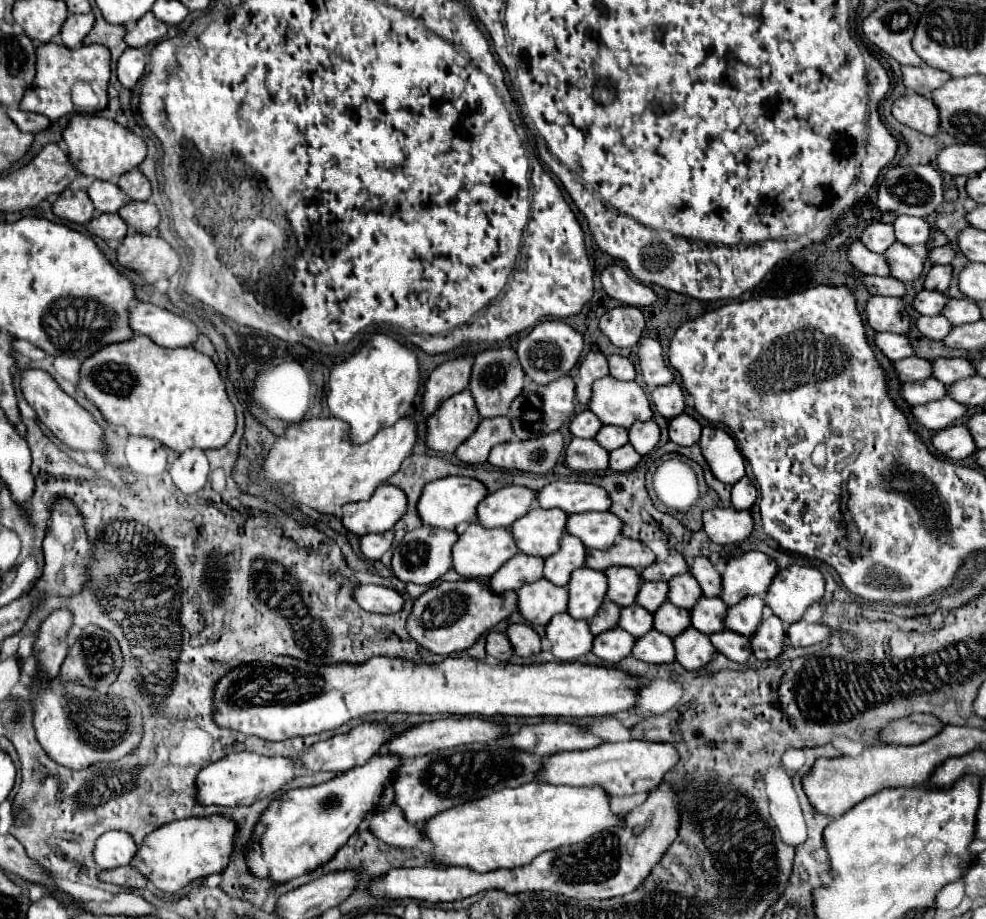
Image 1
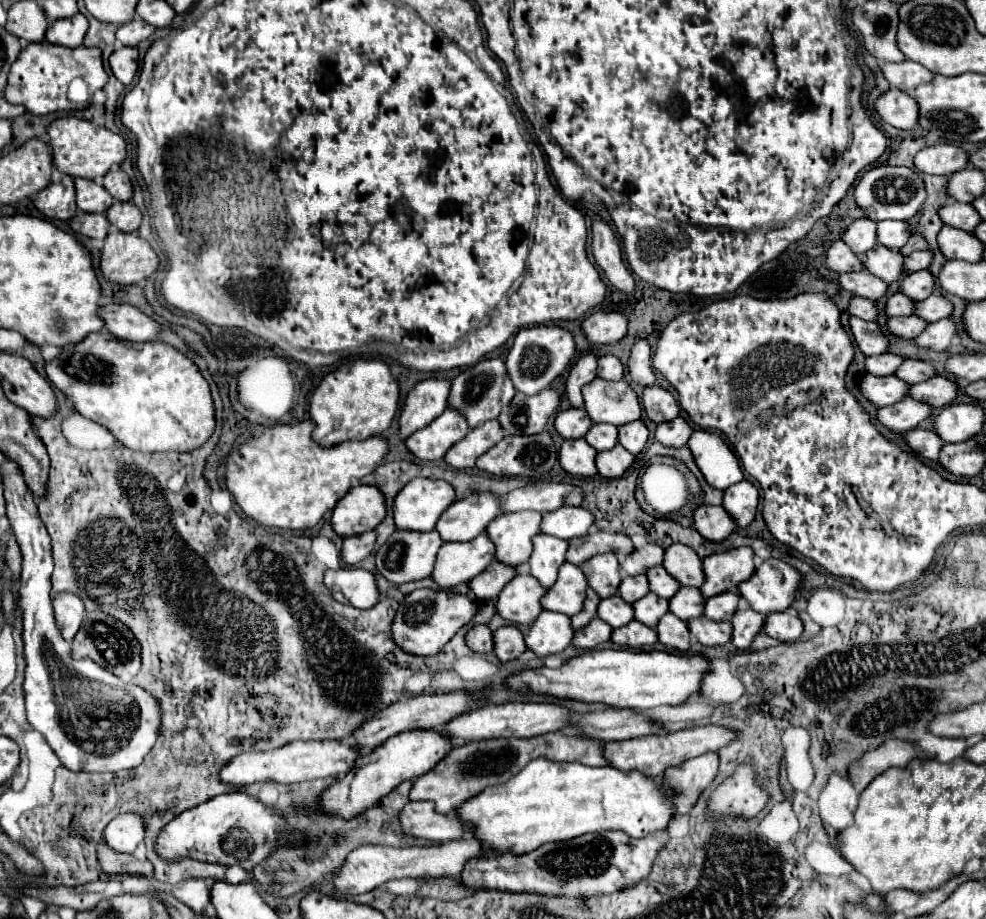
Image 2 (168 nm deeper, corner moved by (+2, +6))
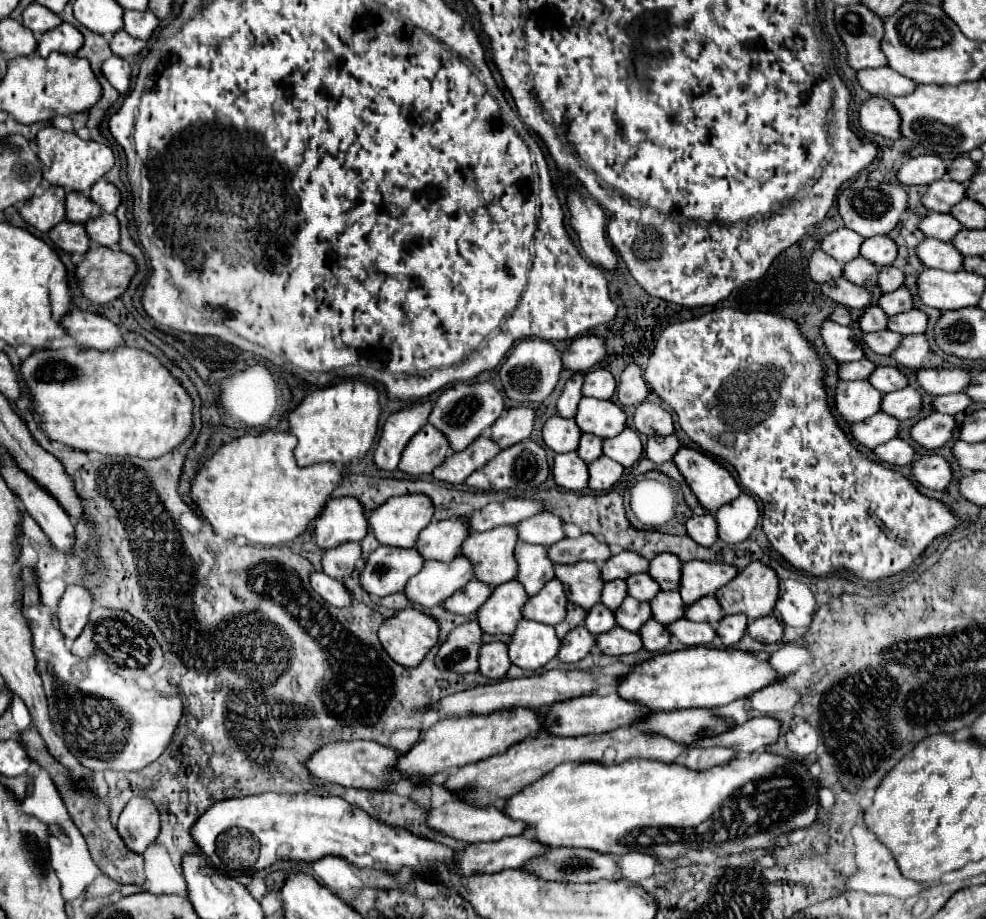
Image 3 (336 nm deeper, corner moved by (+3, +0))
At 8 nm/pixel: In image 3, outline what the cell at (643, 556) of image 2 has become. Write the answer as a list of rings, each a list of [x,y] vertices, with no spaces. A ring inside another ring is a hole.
[[[624,551],[624,553],[620,553],[620,555],[610,557],[610,559],[602,565],[602,575],[604,575],[604,581],[628,579],[630,575],[648,571],[648,565],[650,565],[650,561],[644,559],[642,555],[632,553],[632,551]]]

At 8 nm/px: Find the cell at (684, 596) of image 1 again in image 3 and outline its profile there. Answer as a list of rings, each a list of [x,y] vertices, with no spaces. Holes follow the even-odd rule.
[[[648,573],[632,575],[626,579],[626,583],[628,583],[628,595],[638,601],[652,601],[660,593],[660,585]]]

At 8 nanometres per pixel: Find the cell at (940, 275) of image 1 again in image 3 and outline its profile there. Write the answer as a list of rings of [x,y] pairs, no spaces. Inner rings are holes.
[[[902,285],[892,293],[884,293],[878,301],[878,307],[882,307],[888,315],[898,315],[898,313],[904,313],[904,311],[910,311],[914,307],[914,301],[912,301],[908,287]]]

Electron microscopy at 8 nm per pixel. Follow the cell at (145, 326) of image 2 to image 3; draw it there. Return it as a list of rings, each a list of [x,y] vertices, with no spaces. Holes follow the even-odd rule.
[[[72,309],[66,315],[64,327],[68,335],[74,337],[78,345],[84,345],[84,347],[108,351],[108,349],[118,349],[124,345],[126,331],[98,313]]]

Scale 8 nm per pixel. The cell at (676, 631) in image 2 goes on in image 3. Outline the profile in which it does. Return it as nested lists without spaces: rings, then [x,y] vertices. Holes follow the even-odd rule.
[[[650,619],[638,633],[642,637],[644,649],[648,649],[650,653],[658,653],[658,651],[666,649],[666,645],[670,643],[670,637],[672,637],[670,631],[656,619]]]

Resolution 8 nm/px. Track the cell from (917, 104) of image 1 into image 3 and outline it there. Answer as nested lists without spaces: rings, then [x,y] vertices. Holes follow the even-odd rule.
[[[870,97],[860,107],[860,125],[864,131],[888,137],[888,139],[900,139],[900,113],[896,107],[884,99],[884,97]]]

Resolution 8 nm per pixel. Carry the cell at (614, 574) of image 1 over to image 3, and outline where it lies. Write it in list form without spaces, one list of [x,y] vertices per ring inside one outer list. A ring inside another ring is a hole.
[[[580,561],[576,565],[556,565],[556,577],[568,587],[568,597],[572,603],[584,609],[600,603],[604,581],[596,563]]]

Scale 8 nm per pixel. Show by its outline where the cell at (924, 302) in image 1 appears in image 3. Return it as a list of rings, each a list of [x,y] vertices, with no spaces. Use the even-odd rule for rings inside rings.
[[[870,305],[866,309],[866,313],[860,317],[860,329],[864,333],[870,333],[870,331],[882,331],[888,327],[888,315],[884,313],[884,309],[880,309],[878,305]]]

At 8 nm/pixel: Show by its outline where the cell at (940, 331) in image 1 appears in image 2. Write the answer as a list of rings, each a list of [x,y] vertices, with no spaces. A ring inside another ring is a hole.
[[[915,315],[909,317],[895,317],[887,321],[887,331],[901,339],[915,339],[923,329],[927,327],[927,321],[921,321]]]

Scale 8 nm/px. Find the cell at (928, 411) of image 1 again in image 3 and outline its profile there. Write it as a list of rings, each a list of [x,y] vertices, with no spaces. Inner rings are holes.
[[[880,411],[878,415],[872,415],[870,419],[854,423],[852,433],[862,445],[866,445],[868,449],[874,449],[898,435],[898,421],[896,417]]]

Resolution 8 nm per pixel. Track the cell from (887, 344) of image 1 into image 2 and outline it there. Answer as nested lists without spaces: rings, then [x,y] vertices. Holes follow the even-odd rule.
[[[849,317],[849,327],[857,349],[863,355],[881,355],[887,351],[887,345],[889,345],[887,335],[877,327],[877,323]]]

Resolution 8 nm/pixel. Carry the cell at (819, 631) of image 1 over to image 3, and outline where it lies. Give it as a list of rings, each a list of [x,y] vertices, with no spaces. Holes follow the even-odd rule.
[[[772,615],[748,621],[748,635],[760,643],[780,643],[784,637],[784,627]]]

